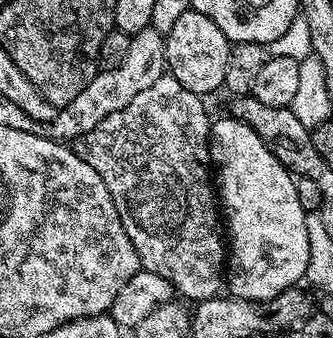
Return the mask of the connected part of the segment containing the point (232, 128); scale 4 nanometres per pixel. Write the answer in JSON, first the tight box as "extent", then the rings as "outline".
{"extent":[210,116,310,302],"outline":[[[225,116],[211,123],[210,158],[214,163],[214,182],[218,187],[218,202],[228,213],[226,230],[230,235],[230,261],[226,266],[226,286],[231,297],[252,302],[268,301],[280,292],[305,281],[310,260],[310,236],[307,234],[308,214],[302,208],[296,191],[296,178],[287,166],[266,148],[266,144],[246,123]]]}

